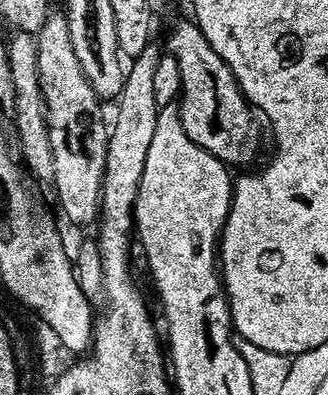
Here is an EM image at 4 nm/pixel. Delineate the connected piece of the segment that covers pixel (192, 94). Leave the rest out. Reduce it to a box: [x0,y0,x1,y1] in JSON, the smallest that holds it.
[164,19,258,167]

